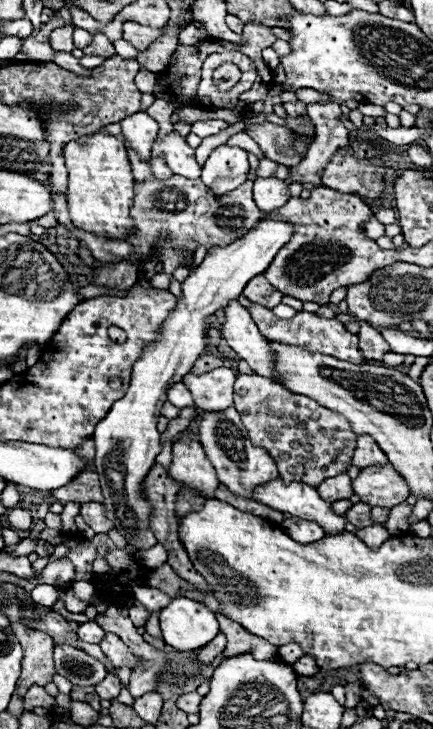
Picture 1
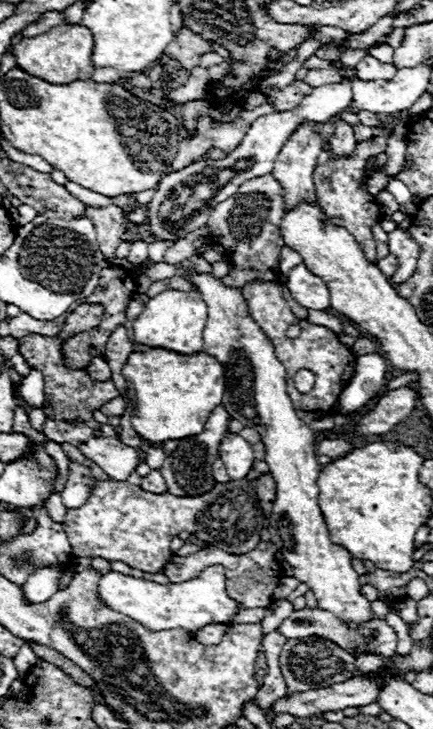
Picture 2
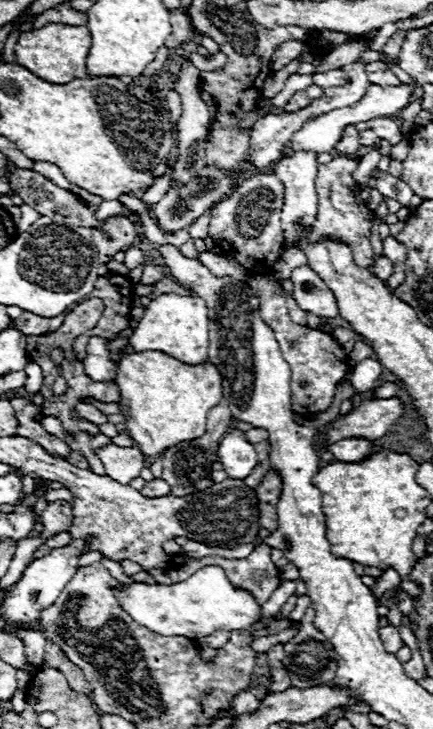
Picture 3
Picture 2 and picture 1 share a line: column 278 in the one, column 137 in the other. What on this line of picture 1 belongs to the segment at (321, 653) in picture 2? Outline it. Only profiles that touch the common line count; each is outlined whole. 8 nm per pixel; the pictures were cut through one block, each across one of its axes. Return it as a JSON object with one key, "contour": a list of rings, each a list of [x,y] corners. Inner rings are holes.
{"contour":[[[106,632],[104,640],[100,642],[100,648],[102,648],[102,652],[106,654],[108,662],[110,662],[116,670],[120,670],[122,666],[128,666],[128,668],[132,670],[132,668],[136,668],[136,664],[138,664],[138,658],[134,656],[134,652],[130,652],[130,648],[128,648],[116,634],[112,634],[112,632]]]}

